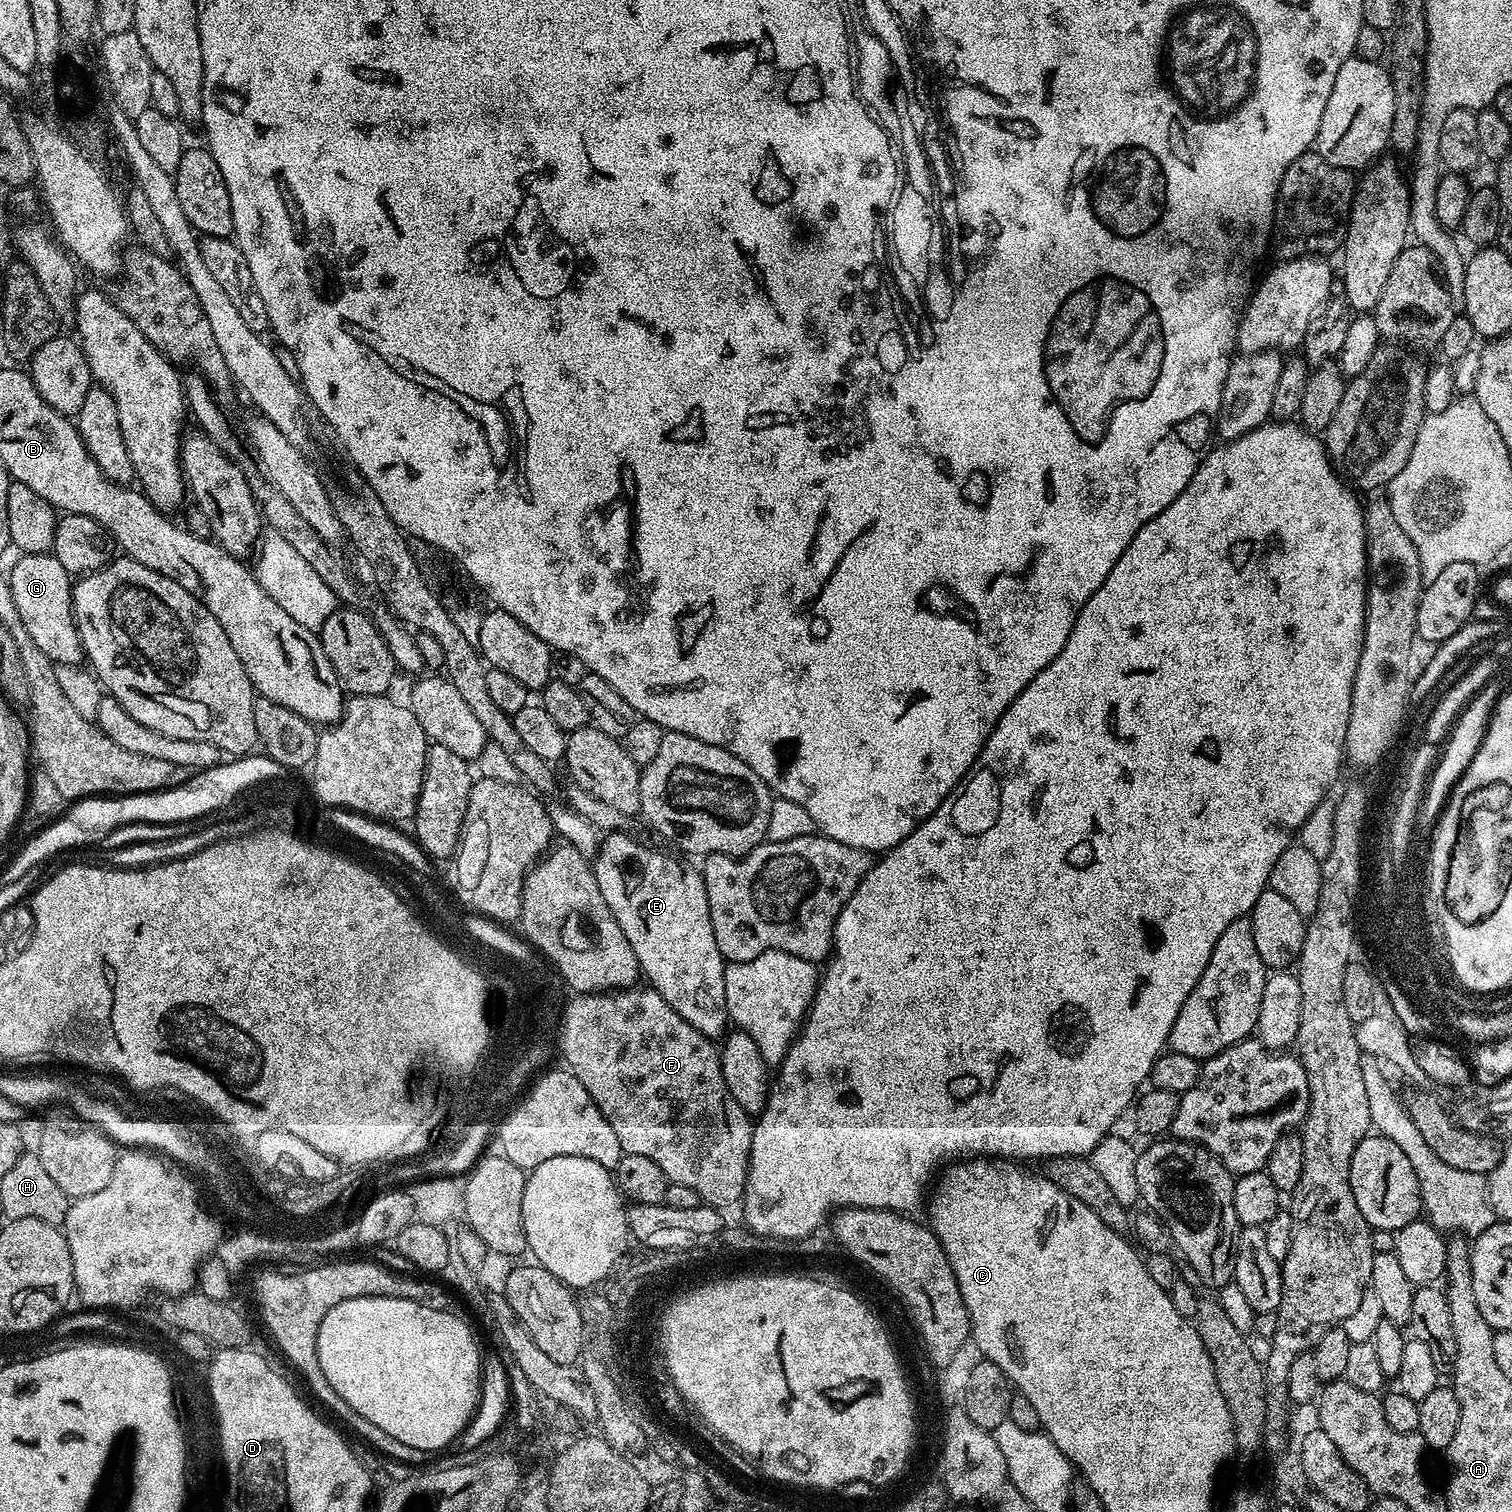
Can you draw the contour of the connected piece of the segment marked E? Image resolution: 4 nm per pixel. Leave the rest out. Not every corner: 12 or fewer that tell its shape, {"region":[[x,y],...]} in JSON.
{"region":[[624,830],[598,890],[643,979],[694,1030],[730,1024],[703,871]]}

